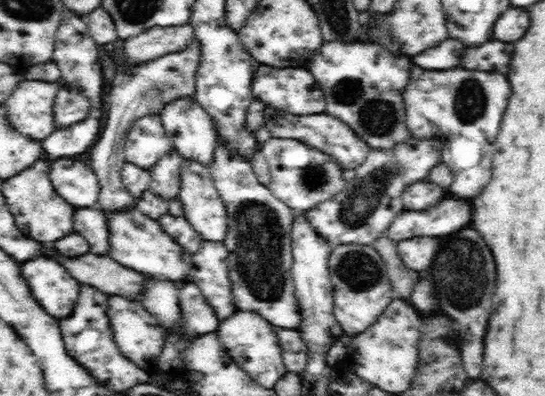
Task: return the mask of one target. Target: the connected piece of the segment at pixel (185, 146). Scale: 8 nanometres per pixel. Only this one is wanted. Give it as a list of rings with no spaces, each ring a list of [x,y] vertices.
[[[180,98],[178,101],[168,103],[159,117],[166,136],[172,142],[173,151],[178,152],[182,159],[200,162],[207,169],[210,169],[209,165],[213,160],[213,153],[217,144],[213,118],[193,98]]]

